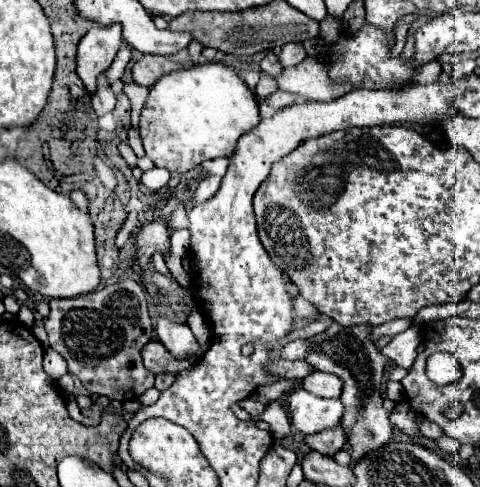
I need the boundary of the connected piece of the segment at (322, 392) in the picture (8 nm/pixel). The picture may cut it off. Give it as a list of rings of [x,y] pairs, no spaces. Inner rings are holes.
[[[314,370],[302,380],[302,386],[320,398],[338,398],[342,394],[342,380],[334,374]]]

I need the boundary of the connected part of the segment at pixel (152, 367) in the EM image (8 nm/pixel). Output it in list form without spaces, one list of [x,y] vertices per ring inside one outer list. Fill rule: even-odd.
[[[150,340],[142,350],[142,358],[144,358],[144,366],[154,374],[180,372],[193,367],[190,362],[172,360],[172,354],[164,348],[164,344],[160,344],[160,340]]]

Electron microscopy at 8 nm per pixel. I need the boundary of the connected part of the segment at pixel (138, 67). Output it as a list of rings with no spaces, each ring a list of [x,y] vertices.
[[[144,54],[134,66],[132,66],[132,80],[140,86],[154,86],[160,76],[166,76],[170,72],[176,72],[180,66],[172,62],[168,56],[150,56]]]

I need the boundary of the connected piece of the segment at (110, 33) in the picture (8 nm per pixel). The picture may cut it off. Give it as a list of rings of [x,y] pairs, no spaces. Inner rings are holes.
[[[94,24],[92,30],[78,44],[76,72],[90,94],[96,92],[98,76],[114,62],[122,44],[122,28],[112,24],[108,28]]]

